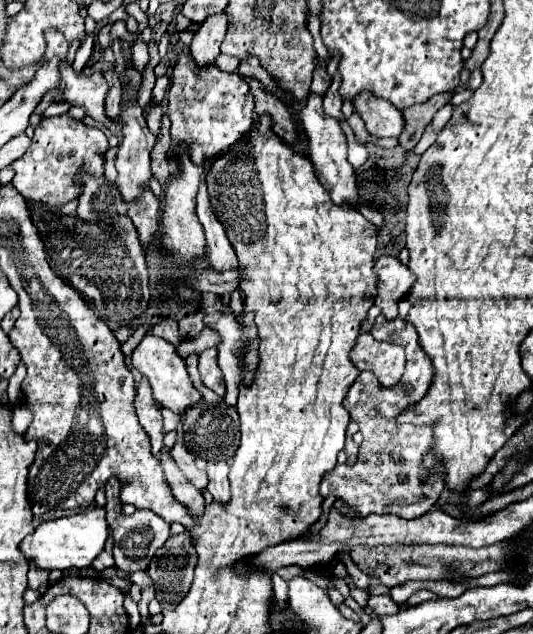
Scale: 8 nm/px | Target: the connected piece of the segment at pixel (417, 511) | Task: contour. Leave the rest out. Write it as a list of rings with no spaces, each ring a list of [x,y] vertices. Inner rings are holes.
[[[380,314],[370,330],[374,340],[388,342],[388,344],[400,344],[406,350],[406,372],[404,378],[394,388],[382,388],[378,380],[374,380],[372,372],[360,372],[360,376],[350,386],[344,408],[350,412],[350,418],[360,424],[360,432],[364,436],[364,444],[360,446],[358,460],[354,466],[338,464],[328,476],[322,480],[320,494],[326,498],[334,494],[336,498],[342,498],[352,510],[356,510],[360,516],[368,514],[396,514],[402,518],[418,518],[432,510],[436,500],[440,498],[444,484],[442,484],[442,468],[434,472],[430,482],[420,480],[422,472],[422,456],[432,446],[432,436],[424,436],[424,430],[414,426],[400,426],[396,422],[398,412],[402,412],[406,406],[414,404],[414,400],[420,400],[424,396],[422,392],[428,390],[432,380],[432,364],[428,356],[422,352],[418,344],[418,334],[410,324],[406,324],[402,318],[386,320],[384,314]],[[402,452],[410,452],[410,466],[406,456]]]

